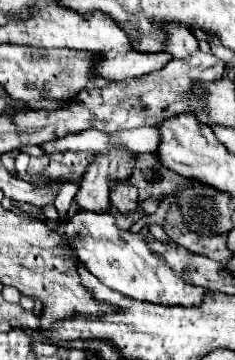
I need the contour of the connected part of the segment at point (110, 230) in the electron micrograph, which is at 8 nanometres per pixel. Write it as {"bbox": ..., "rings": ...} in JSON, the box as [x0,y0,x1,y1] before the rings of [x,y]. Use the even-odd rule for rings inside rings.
{"bbox":[65,213,211,307],"rings":[[[77,213],[69,219],[65,227],[69,243],[73,243],[73,253],[85,267],[107,287],[129,295],[141,301],[153,301],[161,305],[181,305],[181,307],[195,307],[201,305],[203,299],[211,289],[201,285],[189,285],[181,277],[173,273],[173,269],[163,261],[163,257],[151,251],[147,239],[147,227],[139,229],[137,233],[129,229],[119,229],[115,217],[109,213]],[[79,233],[79,237],[75,237]]]}

